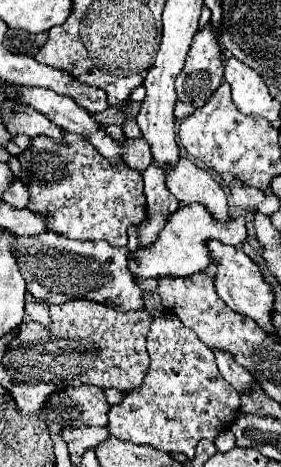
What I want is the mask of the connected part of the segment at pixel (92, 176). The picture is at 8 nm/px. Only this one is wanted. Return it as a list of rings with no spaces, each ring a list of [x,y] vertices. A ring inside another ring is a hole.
[[[65,135],[67,145],[59,145],[49,137],[33,139],[31,149],[19,155],[21,163],[21,181],[27,185],[31,193],[31,201],[27,205],[29,211],[39,213],[45,219],[49,231],[55,231],[63,237],[77,241],[107,241],[111,247],[127,245],[127,229],[131,225],[139,225],[145,213],[145,195],[143,195],[143,177],[125,165],[107,165],[107,159],[99,155],[93,145],[87,145],[79,135]]]

